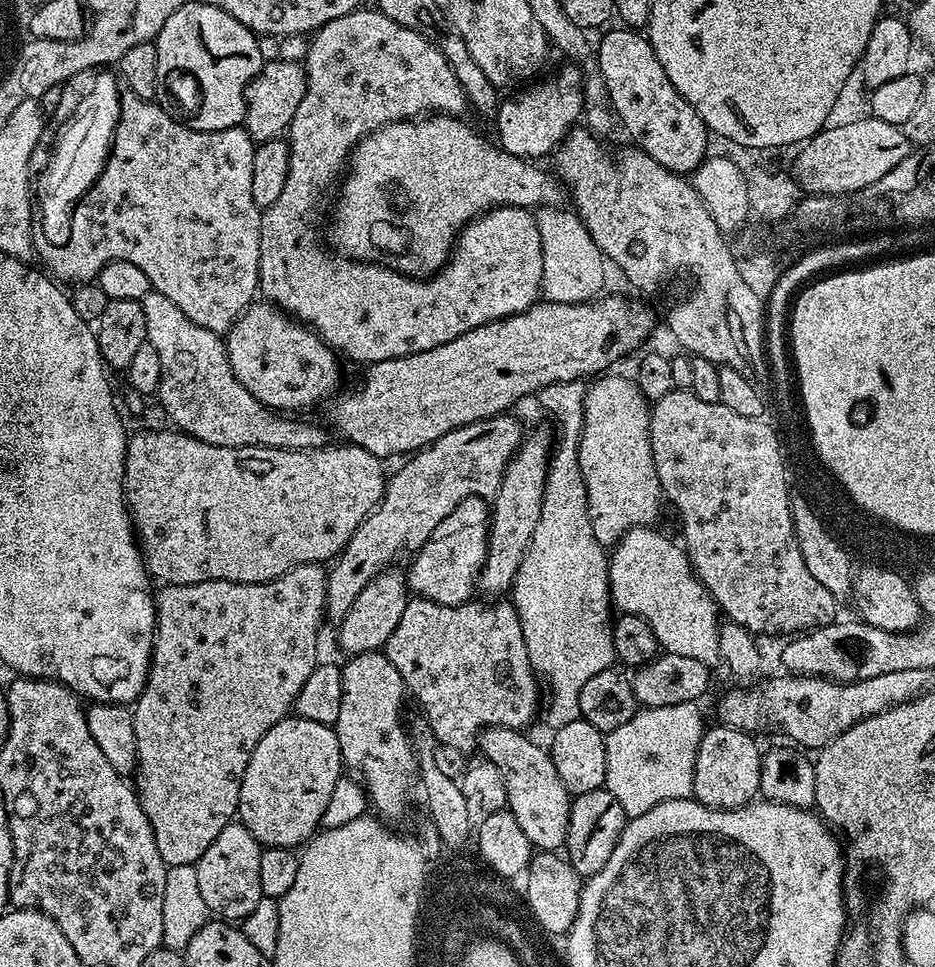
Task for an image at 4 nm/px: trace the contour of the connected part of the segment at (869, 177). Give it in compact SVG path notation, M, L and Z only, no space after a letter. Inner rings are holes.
M871 114L865 116L865 120L852 120L849 124L833 123L831 126L826 126L817 136L811 136L809 140L799 145L797 152L800 153L797 154L790 172L805 193L813 196L842 197L847 197L848 192L859 194L863 188L878 182L882 174L887 174L893 166L898 166L898 162L902 162L902 158L908 156L910 141L901 125L882 122Z

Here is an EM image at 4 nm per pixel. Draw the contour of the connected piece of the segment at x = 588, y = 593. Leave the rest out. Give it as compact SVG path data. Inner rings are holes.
M571 380L541 388L538 401L552 415L556 423L554 448L546 466L542 518L536 520L534 534L528 549L518 566L518 574L510 589L510 602L516 607L522 622L522 638L526 638L526 650L537 677L546 689L549 729L566 726L566 722L581 719L578 694L582 686L594 674L613 667L617 654L612 641L613 621L608 620L612 591L608 585L608 558L606 548L599 544L591 530L587 513L587 490L578 462L579 440L583 432L583 402L586 384L584 380Z

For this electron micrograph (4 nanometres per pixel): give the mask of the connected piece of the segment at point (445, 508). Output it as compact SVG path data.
M505 414L456 428L427 448L409 455L403 461L405 464L393 476L391 473L387 477L380 503L364 519L362 526L354 530L344 551L327 569L327 623L339 626L350 606L354 606L354 598L366 590L368 583L380 572L391 569L395 565L392 563L396 555L404 547L409 550L420 548L426 538L434 534L434 526L438 526L438 522L442 522L442 518L446 518L458 502L471 496L495 497L496 491L503 485L504 471L519 448L521 439L519 422L512 414Z

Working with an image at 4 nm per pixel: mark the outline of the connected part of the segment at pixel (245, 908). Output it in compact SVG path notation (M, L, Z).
M233 822L225 826L222 834L210 842L206 854L197 860L198 889L205 906L213 917L225 922L241 922L250 914L262 897L262 882L258 879L258 862L262 845L246 830L246 826Z

